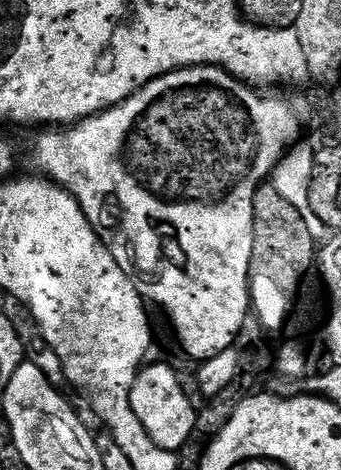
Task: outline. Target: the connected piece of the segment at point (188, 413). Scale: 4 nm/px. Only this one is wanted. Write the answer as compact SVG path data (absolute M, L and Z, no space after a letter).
M147 364L141 370L136 383L130 392L130 406L136 411L140 423L144 423L144 431L156 443L156 447L164 447L164 451L177 454L190 441L190 436L199 428L198 414L189 402L183 378L170 365Z

